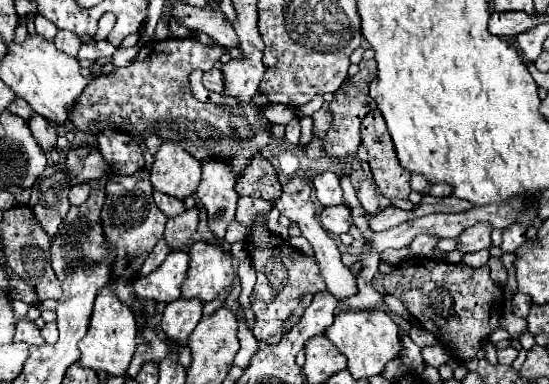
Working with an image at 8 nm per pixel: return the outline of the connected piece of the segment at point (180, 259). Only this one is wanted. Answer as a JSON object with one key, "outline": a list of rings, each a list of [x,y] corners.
{"outline":[[[175,248],[169,258],[149,276],[135,282],[135,292],[145,302],[155,302],[159,308],[181,298],[181,284],[187,276],[189,254],[185,248]]]}

